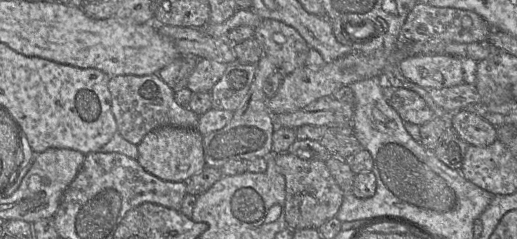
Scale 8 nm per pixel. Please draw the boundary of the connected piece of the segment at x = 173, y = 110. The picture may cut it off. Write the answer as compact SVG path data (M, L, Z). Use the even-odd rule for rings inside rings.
M158 74L143 76L120 75L110 77L111 111L117 131L128 142L138 145L149 132L161 127L196 129L199 116L182 107L174 99L174 90Z

